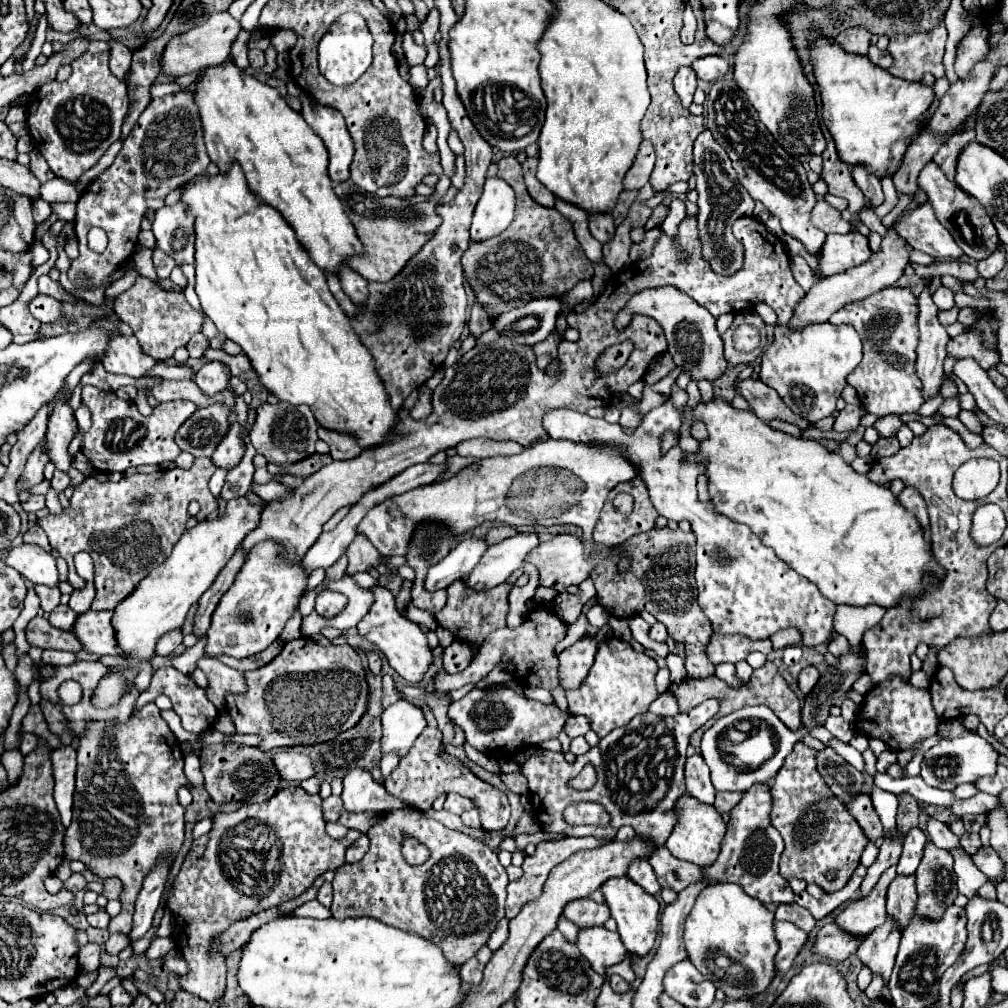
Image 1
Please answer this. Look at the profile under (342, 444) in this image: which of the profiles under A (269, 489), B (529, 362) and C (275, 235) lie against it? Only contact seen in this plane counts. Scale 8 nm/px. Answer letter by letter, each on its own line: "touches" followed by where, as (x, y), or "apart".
A: apart
B: touches (349, 458)
C: touches (343, 431)

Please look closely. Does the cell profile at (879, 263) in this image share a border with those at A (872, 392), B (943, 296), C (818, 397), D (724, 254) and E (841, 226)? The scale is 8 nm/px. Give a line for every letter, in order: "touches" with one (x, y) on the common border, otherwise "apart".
A: touches (858, 300)
B: apart
C: touches (807, 324)
D: apart
E: apart

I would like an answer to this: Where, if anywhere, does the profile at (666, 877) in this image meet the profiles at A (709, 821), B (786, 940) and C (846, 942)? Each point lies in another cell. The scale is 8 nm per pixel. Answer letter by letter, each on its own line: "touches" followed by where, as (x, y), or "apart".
A: touches (682, 858)
B: apart
C: apart

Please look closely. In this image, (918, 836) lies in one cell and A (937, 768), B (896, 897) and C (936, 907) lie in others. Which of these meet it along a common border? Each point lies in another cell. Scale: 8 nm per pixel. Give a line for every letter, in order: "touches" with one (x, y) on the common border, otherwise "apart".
A: apart
B: touches (905, 874)
C: touches (921, 857)

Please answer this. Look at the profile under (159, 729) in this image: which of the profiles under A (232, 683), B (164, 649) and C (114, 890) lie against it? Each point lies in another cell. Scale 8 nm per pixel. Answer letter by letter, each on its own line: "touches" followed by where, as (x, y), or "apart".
A: apart
B: apart
C: touches (120, 883)

